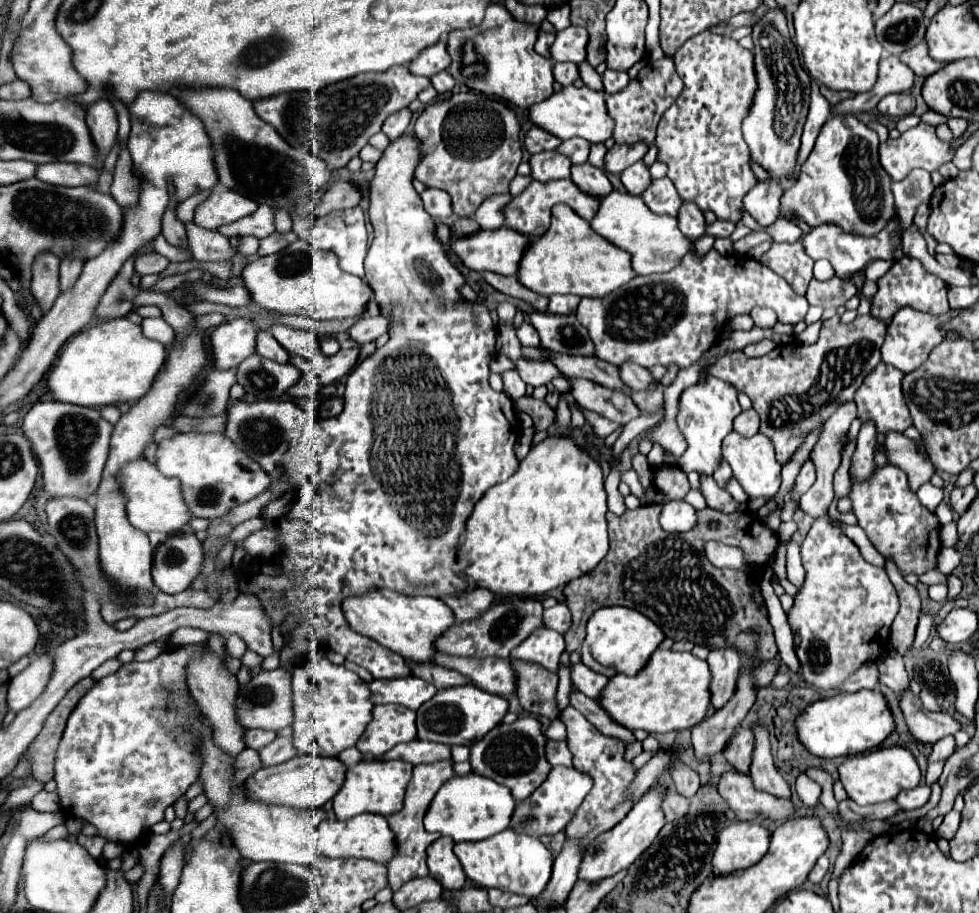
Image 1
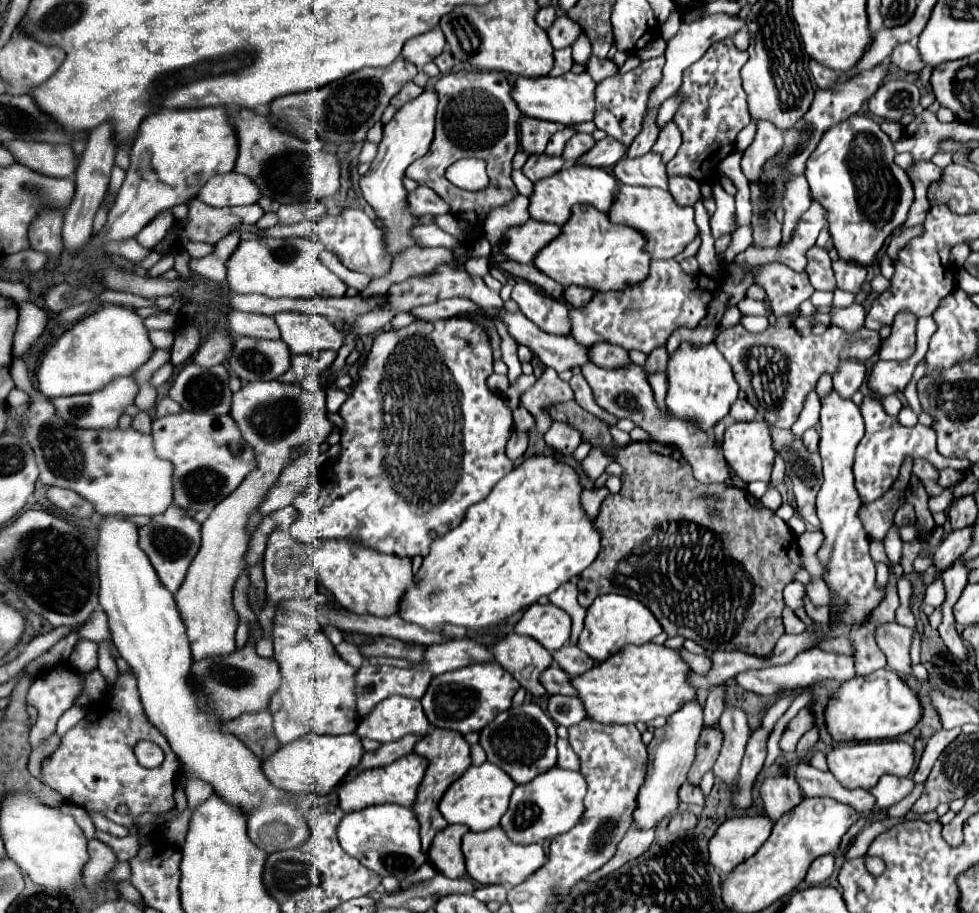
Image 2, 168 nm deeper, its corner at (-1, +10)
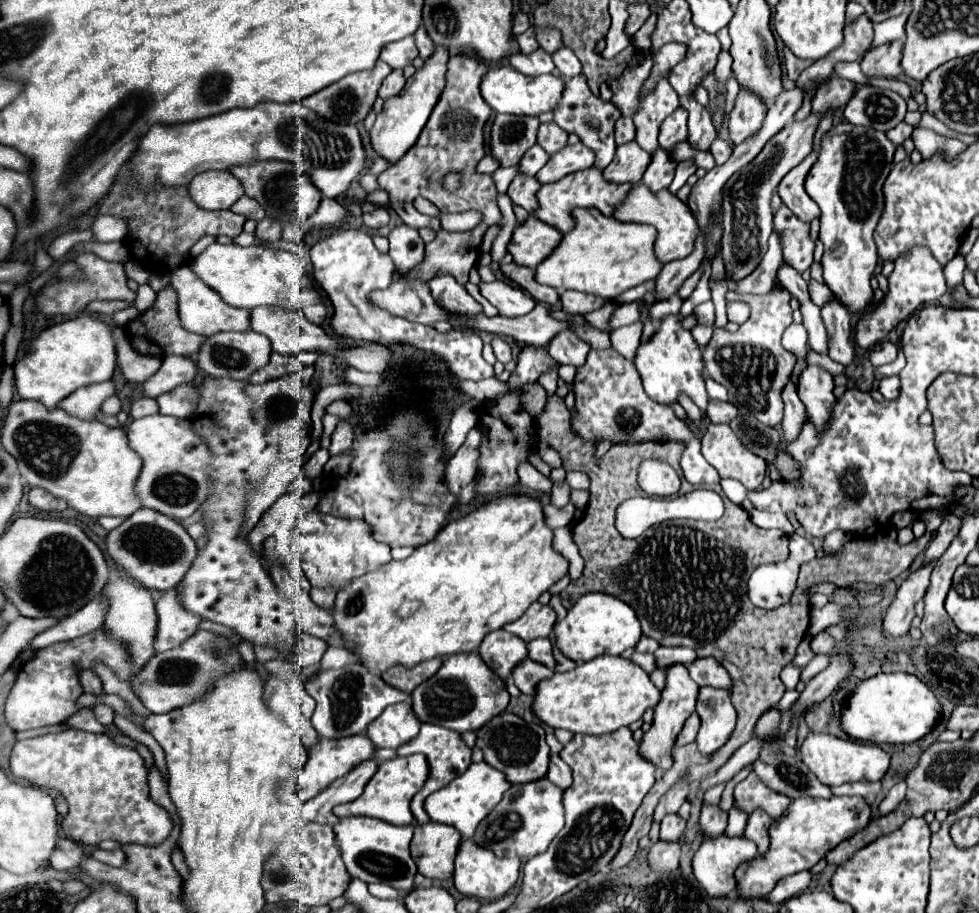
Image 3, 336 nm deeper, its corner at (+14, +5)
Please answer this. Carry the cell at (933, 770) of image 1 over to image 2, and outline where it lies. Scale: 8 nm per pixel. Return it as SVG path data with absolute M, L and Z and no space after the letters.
M924 783L917 784L908 796L887 810L888 816L892 818L904 817L911 810L912 805L921 797L923 791Z

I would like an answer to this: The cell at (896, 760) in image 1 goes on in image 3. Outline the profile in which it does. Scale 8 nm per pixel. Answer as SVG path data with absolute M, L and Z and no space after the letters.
M809 732L801 746L801 760L825 786L841 786L841 784L859 782L859 780L869 780L869 782L881 780L889 770L891 754L887 754L879 746L865 746L851 740L835 738L829 734Z

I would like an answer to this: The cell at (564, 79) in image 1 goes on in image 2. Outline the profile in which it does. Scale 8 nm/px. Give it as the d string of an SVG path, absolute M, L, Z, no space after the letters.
M560 49L560 51L554 51L554 67L550 71L550 75L558 77L558 75L564 75L566 71L570 71L572 67L572 55L570 55L570 49Z

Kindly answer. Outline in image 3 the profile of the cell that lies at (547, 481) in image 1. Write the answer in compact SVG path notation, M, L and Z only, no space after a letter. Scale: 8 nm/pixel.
M505 494L501 498L493 498L493 500L485 502L483 506L479 506L473 512L469 512L467 516L449 522L445 526L445 530L441 530L425 546L417 548L407 560L391 560L389 564L385 564L377 572L369 572L367 576L361 576L361 578L353 580L347 588L337 592L335 616L333 618L335 618L335 626L339 628L339 632L347 640L347 644L353 646L353 652L363 660L365 668L369 668L373 674L377 674L377 670L385 672L393 664L403 664L403 666L409 668L409 666L415 666L415 664L419 664L423 660L429 660L429 658L435 658L435 656L451 656L451 654L459 654L459 652L477 650L481 640L485 638L485 634L489 634L493 630L499 630L503 624L521 618L523 612L533 602L537 602L537 598L545 590L549 590L555 582L559 582L567 572L569 572L569 560L563 554L553 550L553 530L545 522L545 514L543 514L541 502L537 498L533 498L533 496L527 496L527 494Z

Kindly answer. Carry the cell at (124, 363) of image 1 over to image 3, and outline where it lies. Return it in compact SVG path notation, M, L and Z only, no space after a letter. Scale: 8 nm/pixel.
M83 313L47 330L43 330L29 352L15 364L15 388L21 398L39 400L47 408L55 408L59 400L73 394L77 388L105 382L113 376L117 366L117 348L111 326Z

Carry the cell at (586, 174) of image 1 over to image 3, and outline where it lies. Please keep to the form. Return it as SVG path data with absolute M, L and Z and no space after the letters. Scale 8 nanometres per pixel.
M555 122L541 124L539 134L537 134L537 144L547 154L555 154L555 152L559 152L561 148L567 146L567 132L563 128L559 128Z

